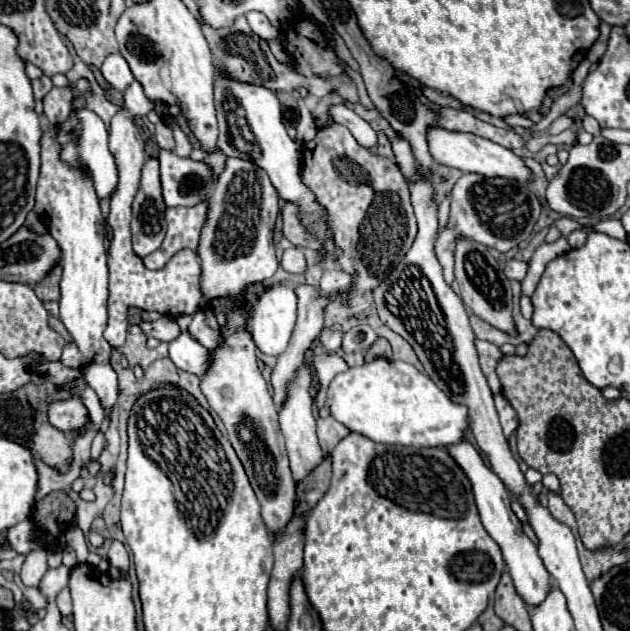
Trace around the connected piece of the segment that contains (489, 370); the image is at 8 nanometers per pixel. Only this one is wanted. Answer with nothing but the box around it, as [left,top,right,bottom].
[475,341,503,375]

